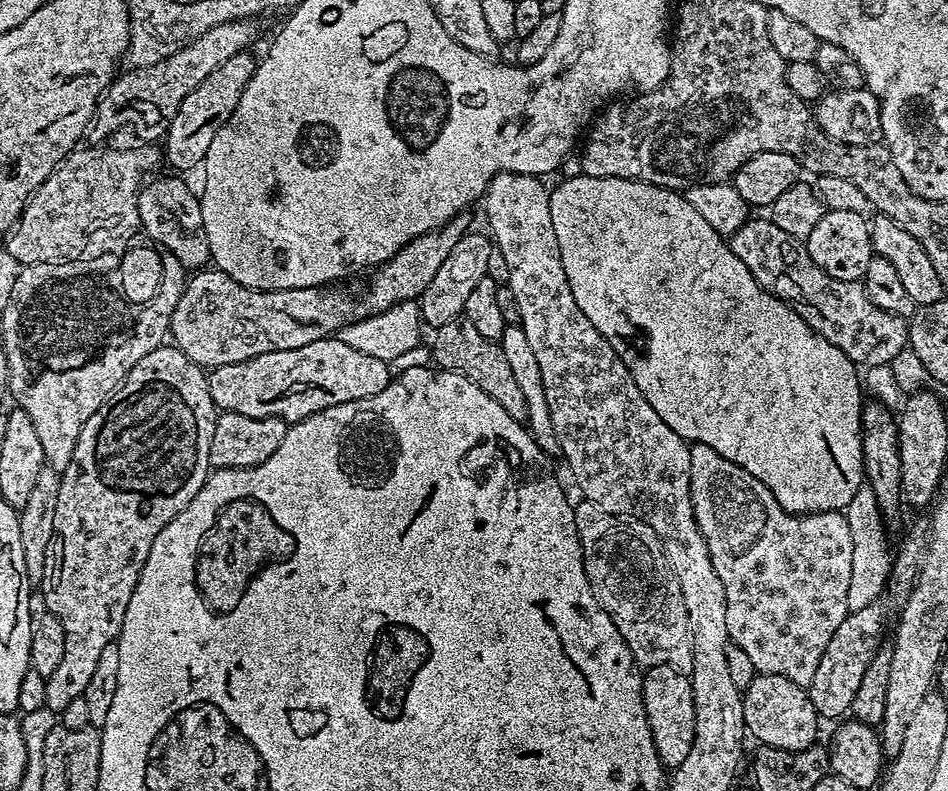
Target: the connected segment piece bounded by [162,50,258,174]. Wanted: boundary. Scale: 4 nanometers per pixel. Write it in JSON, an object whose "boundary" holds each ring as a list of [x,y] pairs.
{"boundary":[[[245,50],[234,54],[234,58],[226,58],[218,70],[206,74],[186,98],[182,98],[182,106],[178,106],[178,114],[170,122],[166,135],[162,140],[162,156],[169,164],[169,169],[180,174],[188,174],[191,168],[199,169],[206,158],[206,150],[210,150],[210,142],[214,142],[214,134],[226,126],[230,114],[238,106],[250,78],[256,73],[257,57],[252,57],[251,51]]]}

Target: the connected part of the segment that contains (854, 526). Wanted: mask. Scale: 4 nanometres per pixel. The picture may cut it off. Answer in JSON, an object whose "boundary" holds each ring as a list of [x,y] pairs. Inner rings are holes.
{"boundary":[[[862,486],[858,494],[846,509],[850,539],[854,542],[852,561],[850,561],[850,590],[846,594],[849,612],[862,610],[862,606],[877,603],[885,595],[888,587],[888,576],[892,573],[893,549],[888,549],[888,532],[884,515],[880,513],[878,498],[874,498],[874,490]]]}

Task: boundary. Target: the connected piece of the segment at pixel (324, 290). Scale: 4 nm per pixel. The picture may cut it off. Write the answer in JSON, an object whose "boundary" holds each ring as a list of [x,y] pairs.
{"boundary":[[[464,214],[455,216],[444,227],[422,234],[398,250],[394,258],[371,273],[372,281],[361,296],[343,292],[340,286],[263,292],[242,286],[219,270],[197,271],[193,275],[196,277],[185,283],[172,315],[171,343],[180,348],[190,362],[211,370],[234,362],[246,362],[258,354],[298,350],[298,346],[310,346],[310,342],[329,339],[347,324],[365,320],[403,300],[420,297],[426,286],[430,286],[434,274],[438,274],[442,262],[450,258],[450,250],[454,250],[460,239],[468,235],[470,225],[466,217]]]}

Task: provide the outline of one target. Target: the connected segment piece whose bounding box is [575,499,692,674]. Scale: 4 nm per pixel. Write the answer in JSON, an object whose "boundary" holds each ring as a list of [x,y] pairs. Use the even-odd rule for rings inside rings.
{"boundary":[[[581,499],[579,503],[575,505],[576,529],[584,555],[586,578],[590,582],[594,598],[598,598],[606,614],[610,614],[618,634],[622,634],[630,654],[644,670],[654,666],[670,666],[679,672],[691,673],[692,644],[688,641],[686,602],[682,602],[678,578],[674,578],[674,570],[658,534],[654,534],[654,530],[650,530],[650,526],[646,526],[641,520],[606,514],[606,510],[585,499]]]}

